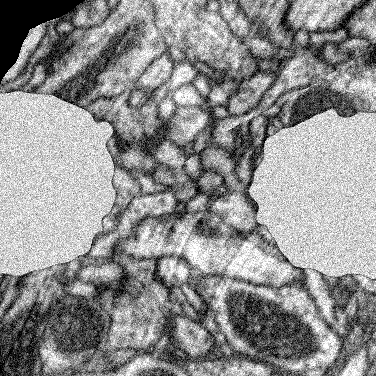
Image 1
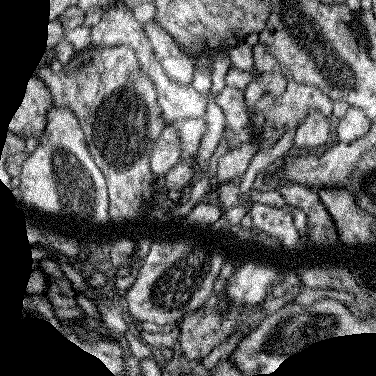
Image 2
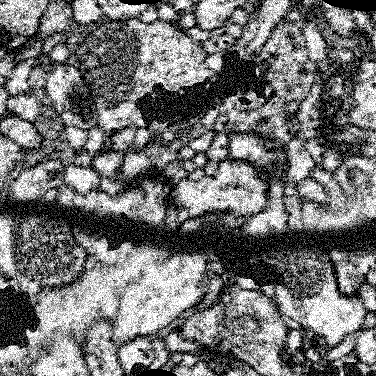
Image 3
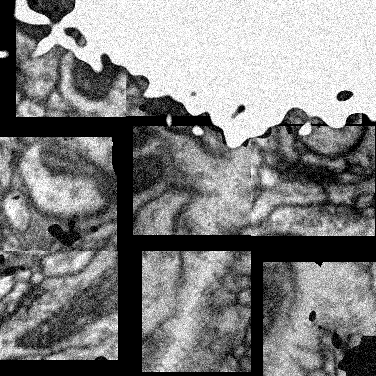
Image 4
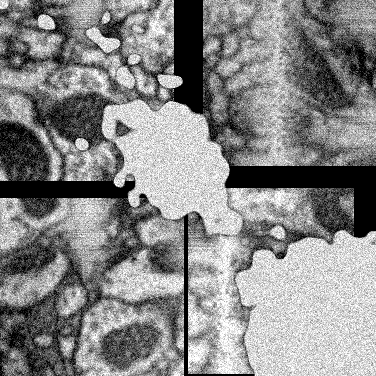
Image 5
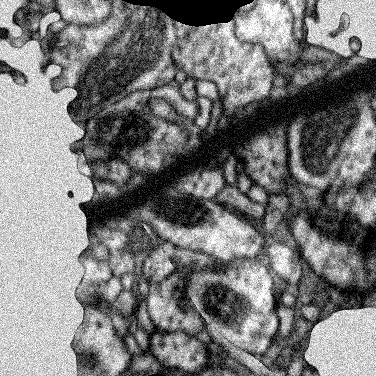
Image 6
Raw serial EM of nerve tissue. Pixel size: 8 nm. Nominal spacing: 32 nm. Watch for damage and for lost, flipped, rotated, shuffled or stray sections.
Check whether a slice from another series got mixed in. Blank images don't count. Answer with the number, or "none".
3

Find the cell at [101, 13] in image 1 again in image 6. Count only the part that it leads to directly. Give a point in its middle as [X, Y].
[71, 11]

